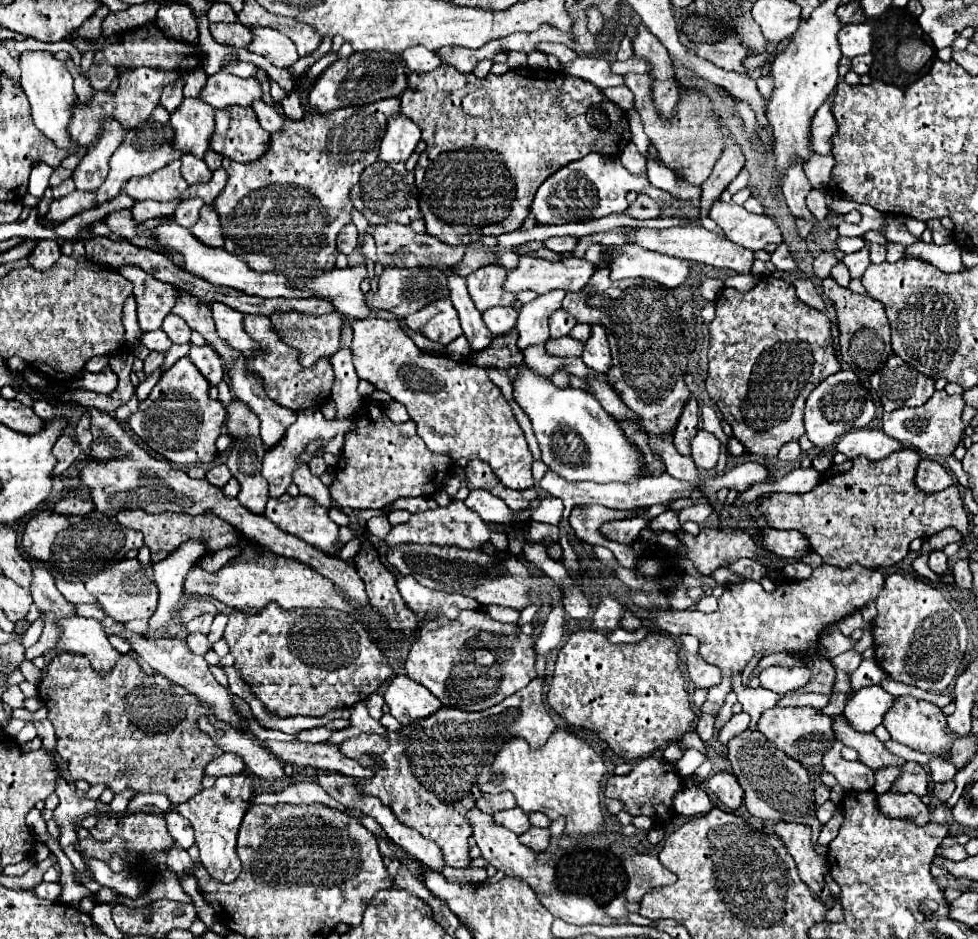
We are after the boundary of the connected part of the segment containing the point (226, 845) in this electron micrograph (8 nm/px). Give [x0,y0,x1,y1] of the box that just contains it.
[177,773,253,883]

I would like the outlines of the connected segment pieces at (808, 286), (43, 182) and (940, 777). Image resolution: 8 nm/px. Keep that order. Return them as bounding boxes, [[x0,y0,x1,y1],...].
[[793,279,823,309],[29,163,53,197],[929,757,957,783]]

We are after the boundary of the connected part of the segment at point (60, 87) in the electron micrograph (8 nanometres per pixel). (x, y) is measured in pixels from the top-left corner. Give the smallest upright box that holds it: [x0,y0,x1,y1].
[21,51,87,157]

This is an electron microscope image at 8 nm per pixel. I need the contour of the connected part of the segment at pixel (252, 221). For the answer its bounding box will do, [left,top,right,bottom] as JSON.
[213,99,399,279]

